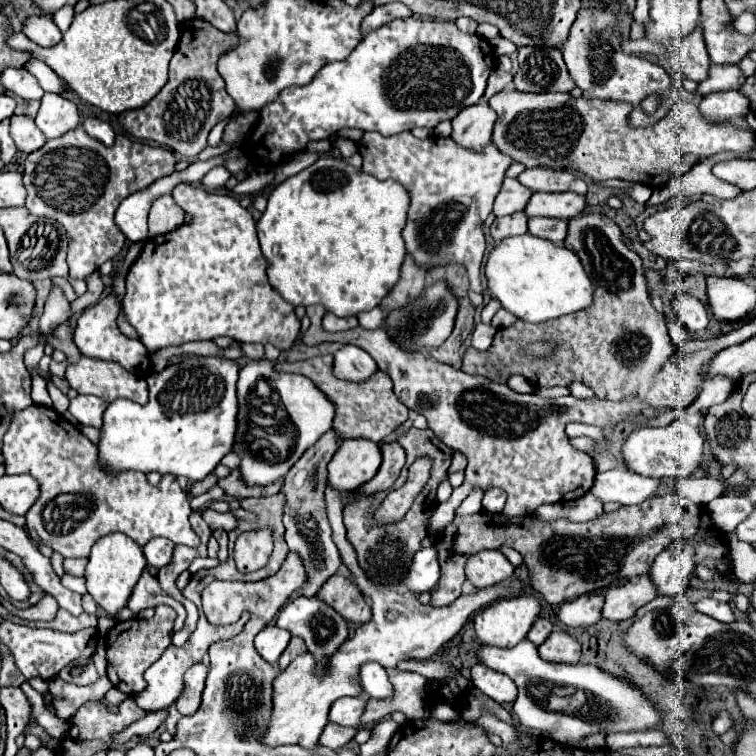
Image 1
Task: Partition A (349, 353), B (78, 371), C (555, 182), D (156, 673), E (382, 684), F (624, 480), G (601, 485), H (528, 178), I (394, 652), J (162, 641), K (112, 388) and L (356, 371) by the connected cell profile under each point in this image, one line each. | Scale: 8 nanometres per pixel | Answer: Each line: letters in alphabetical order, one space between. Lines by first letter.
A L
B K
C H
D
E
F G
I
J

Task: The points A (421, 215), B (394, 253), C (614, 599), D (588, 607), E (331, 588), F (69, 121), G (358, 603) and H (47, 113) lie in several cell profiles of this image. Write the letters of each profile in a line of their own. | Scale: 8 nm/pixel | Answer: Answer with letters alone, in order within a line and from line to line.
A
B
C
D
E G
F H

